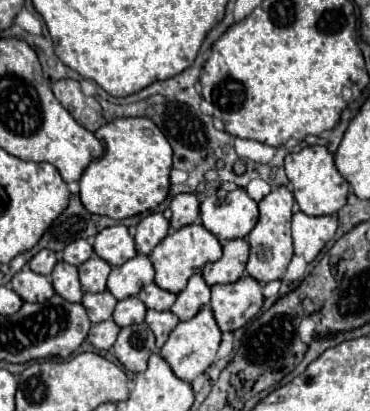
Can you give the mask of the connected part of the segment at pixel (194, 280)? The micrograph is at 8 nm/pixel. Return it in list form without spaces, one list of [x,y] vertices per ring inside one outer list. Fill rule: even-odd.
[[[197,272],[191,276],[189,284],[177,294],[177,302],[171,306],[171,312],[179,316],[179,320],[189,320],[193,318],[201,306],[207,306],[211,298],[211,290],[203,276]]]

